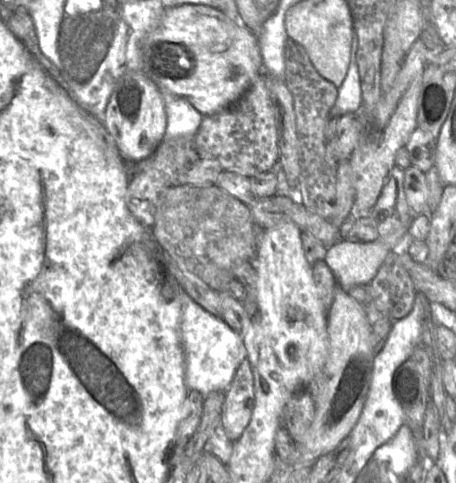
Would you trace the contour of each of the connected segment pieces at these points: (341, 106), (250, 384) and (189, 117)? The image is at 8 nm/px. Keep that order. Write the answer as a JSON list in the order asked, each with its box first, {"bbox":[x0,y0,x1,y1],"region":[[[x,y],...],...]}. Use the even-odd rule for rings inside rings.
[{"bbox":[330,29,362,118],"region":[[[353,29],[350,62],[346,77],[338,88],[338,96],[330,111],[331,118],[340,118],[349,113],[358,113],[362,109],[362,90],[356,61],[358,36]]]},{"bbox":[221,359,255,442],"region":[[[243,359],[225,391],[221,424],[228,438],[235,442],[247,428],[255,404],[254,376],[247,359]]]},{"bbox":[164,93,204,138],"region":[[[164,93],[164,105],[167,117],[165,138],[197,133],[204,116],[188,100]]]}]

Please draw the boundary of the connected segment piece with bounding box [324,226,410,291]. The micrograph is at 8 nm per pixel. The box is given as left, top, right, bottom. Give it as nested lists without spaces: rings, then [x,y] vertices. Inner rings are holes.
[[[409,226],[400,227],[398,230],[386,236],[380,236],[376,241],[370,243],[338,241],[327,247],[324,262],[333,272],[341,289],[348,291],[354,286],[368,285],[376,276],[387,256],[392,252],[399,251],[406,242],[410,241],[408,232]]]

